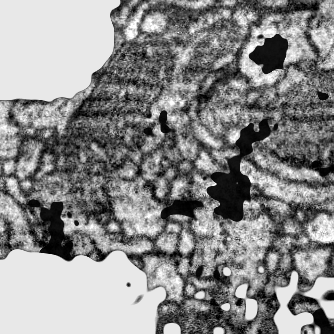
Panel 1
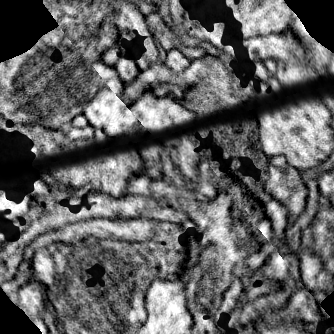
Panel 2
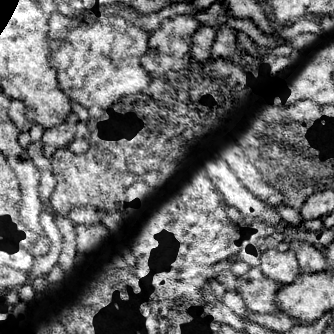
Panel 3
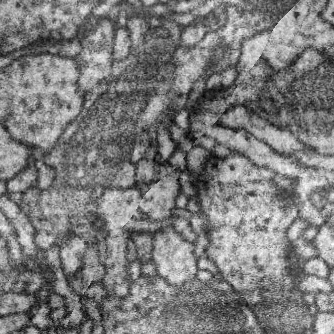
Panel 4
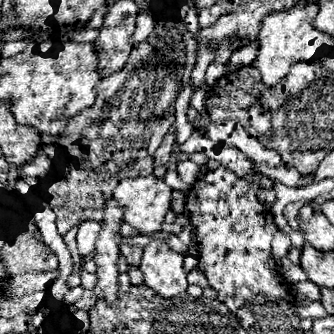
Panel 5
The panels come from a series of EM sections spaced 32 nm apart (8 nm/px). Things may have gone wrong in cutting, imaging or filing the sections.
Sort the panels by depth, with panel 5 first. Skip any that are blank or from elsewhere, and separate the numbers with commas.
5, 4, 3, 2, 1

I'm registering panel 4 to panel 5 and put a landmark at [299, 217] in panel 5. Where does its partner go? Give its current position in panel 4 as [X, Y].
[326, 200]

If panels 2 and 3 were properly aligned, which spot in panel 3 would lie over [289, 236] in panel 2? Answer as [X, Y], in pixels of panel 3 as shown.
[212, 18]

